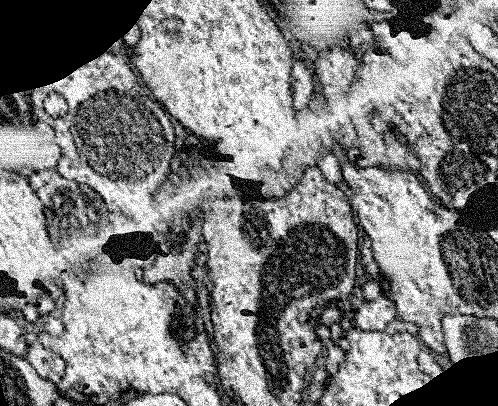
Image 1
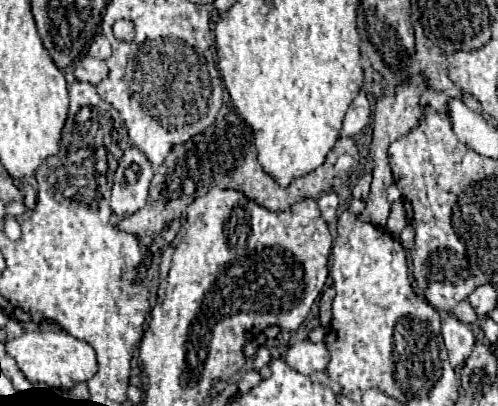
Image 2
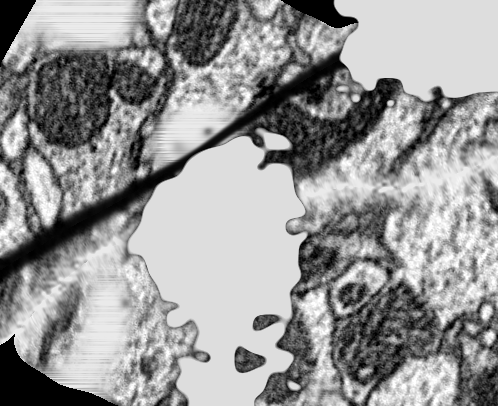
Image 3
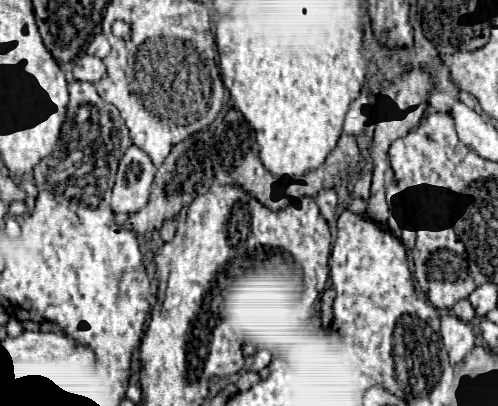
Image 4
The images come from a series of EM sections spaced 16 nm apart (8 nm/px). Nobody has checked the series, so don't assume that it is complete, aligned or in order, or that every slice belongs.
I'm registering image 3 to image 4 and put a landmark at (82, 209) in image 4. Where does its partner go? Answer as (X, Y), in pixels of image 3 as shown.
(415, 292)

